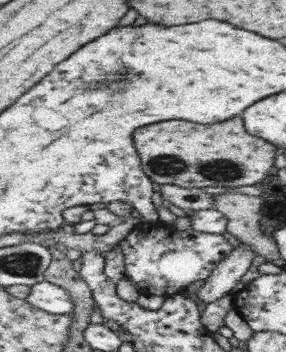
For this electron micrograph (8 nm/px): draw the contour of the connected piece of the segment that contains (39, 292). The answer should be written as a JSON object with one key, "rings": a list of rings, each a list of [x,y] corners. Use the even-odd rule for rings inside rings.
{"rings":[[[51,282],[35,284],[27,301],[33,303],[37,308],[50,313],[69,314],[73,312],[73,295],[67,289]]]}

